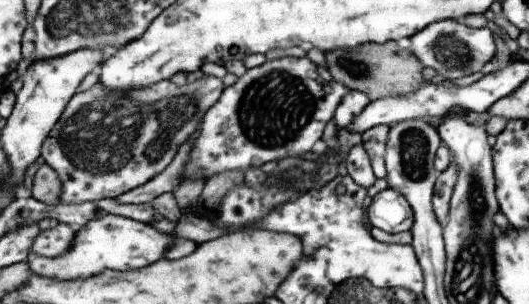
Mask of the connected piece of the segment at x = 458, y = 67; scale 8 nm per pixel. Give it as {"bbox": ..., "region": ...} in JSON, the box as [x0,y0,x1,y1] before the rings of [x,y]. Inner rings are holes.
{"bbox":[399,20,496,80],"region":[[[453,20],[427,25],[409,40],[400,40],[399,44],[416,54],[424,67],[434,69],[437,75],[441,75],[445,80],[455,80],[478,73],[495,57],[496,49],[493,32],[489,28],[471,28]]]}

